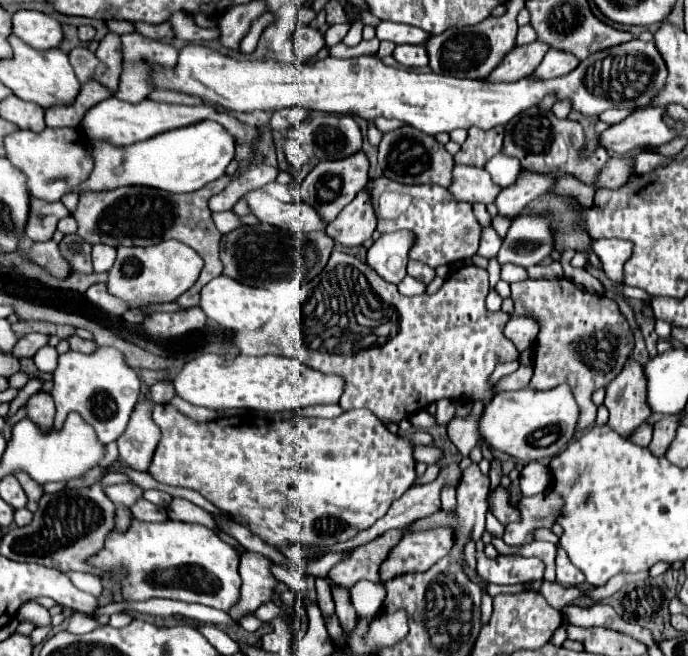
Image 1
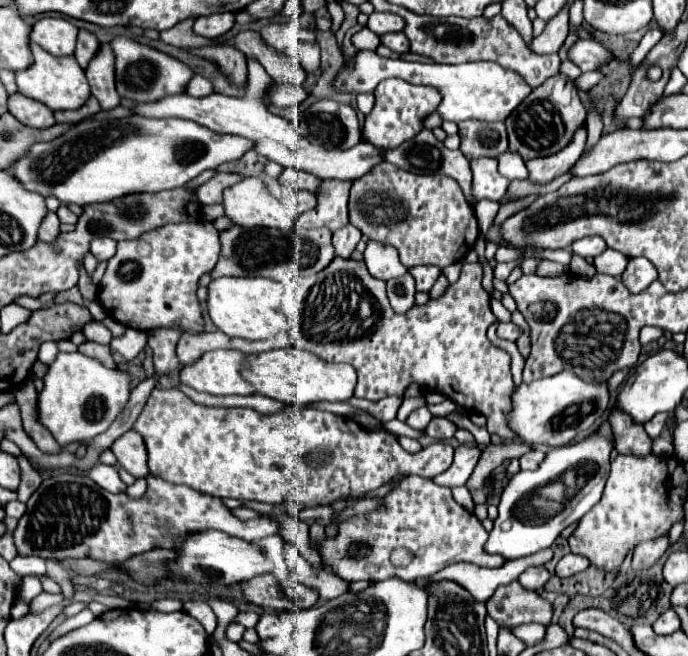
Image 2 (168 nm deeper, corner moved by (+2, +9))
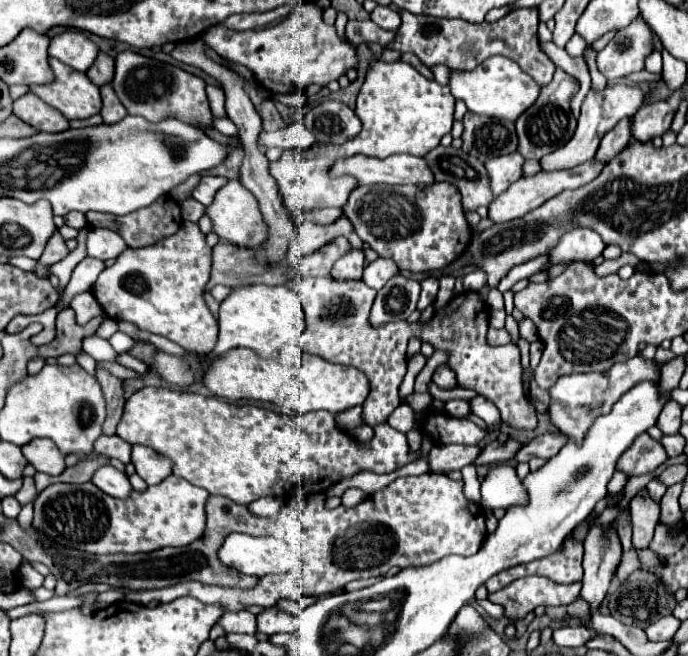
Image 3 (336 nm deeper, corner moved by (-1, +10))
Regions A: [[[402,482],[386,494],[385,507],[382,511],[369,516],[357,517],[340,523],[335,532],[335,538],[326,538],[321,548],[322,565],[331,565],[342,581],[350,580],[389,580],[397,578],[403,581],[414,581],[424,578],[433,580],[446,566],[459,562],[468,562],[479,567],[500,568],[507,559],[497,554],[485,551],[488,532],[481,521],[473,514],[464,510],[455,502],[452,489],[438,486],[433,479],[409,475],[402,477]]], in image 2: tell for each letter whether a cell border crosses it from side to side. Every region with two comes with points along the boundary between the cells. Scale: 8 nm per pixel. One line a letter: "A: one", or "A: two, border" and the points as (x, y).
A: one

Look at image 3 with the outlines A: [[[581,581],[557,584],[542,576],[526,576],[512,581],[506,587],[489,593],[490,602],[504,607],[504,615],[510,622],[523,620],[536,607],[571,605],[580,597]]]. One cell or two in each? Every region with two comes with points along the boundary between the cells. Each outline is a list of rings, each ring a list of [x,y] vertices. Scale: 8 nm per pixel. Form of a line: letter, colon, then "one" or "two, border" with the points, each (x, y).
A: one

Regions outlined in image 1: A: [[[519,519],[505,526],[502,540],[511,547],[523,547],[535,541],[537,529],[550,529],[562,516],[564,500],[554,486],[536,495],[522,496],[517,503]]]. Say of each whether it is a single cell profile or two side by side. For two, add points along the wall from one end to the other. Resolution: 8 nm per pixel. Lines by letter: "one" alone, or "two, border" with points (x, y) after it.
A: one

